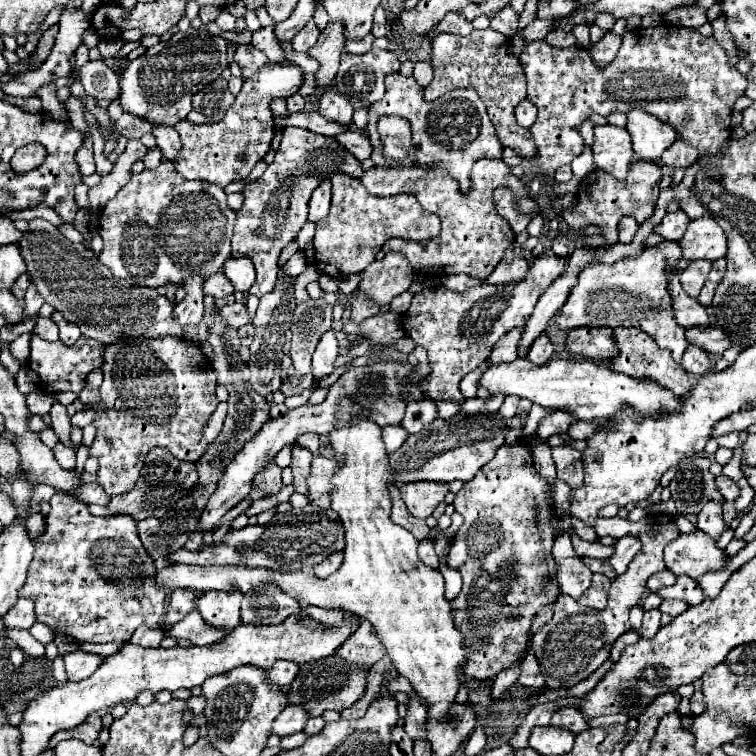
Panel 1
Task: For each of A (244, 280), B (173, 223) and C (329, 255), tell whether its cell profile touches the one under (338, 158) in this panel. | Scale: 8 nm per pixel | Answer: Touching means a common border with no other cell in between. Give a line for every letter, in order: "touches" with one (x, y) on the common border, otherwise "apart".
A: touches (252, 263)
B: touches (232, 234)
C: touches (344, 175)

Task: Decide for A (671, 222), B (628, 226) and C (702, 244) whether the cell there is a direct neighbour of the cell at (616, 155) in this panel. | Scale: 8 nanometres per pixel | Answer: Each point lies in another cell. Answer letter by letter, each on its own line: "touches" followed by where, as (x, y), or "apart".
A: apart
B: apart
C: apart

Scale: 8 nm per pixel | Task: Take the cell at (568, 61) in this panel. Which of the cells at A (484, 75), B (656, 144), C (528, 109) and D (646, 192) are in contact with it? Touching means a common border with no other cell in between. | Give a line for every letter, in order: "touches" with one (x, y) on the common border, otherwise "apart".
A: touches (524, 76)
B: touches (656, 117)
C: touches (537, 111)
D: touches (572, 208)

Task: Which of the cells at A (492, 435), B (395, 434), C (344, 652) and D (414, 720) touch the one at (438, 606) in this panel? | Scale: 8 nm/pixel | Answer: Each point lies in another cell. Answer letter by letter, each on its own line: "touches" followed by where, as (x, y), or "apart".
A: touches (391, 471)
B: touches (383, 442)
C: touches (377, 637)
D: touches (423, 702)

